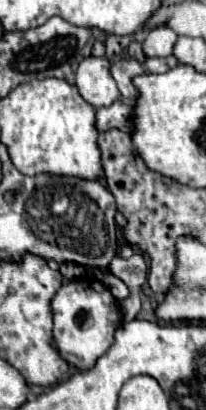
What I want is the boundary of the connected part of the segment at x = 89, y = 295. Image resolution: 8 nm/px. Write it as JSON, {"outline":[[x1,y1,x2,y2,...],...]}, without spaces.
{"outline":[[95,277,73,279,59,289,51,301,53,311,53,341,59,355,77,369,91,369,95,361,113,345,113,335,117,329,111,305,119,305,111,295,109,287]]}

